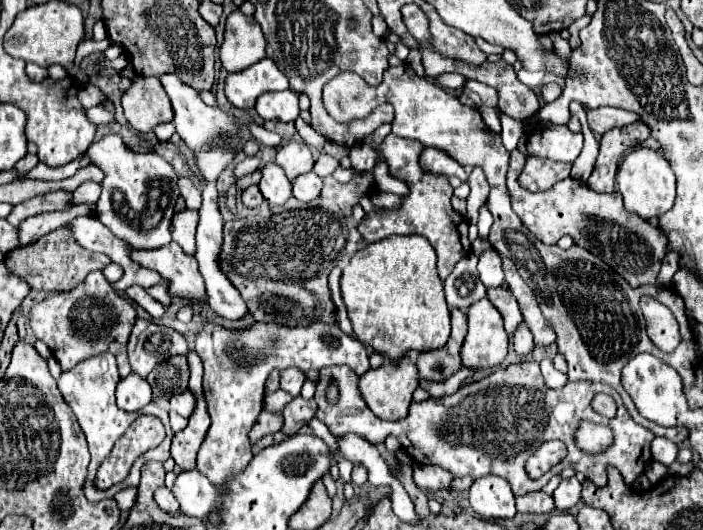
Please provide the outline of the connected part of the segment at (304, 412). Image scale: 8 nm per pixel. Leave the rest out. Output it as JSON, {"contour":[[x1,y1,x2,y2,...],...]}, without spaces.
{"contour":[[294,397,292,403,288,403,282,411,284,415,284,425,282,425,282,433,286,437,298,433,298,429,302,425,306,425,312,417,314,417,314,399,312,401,304,401,302,397]]}

